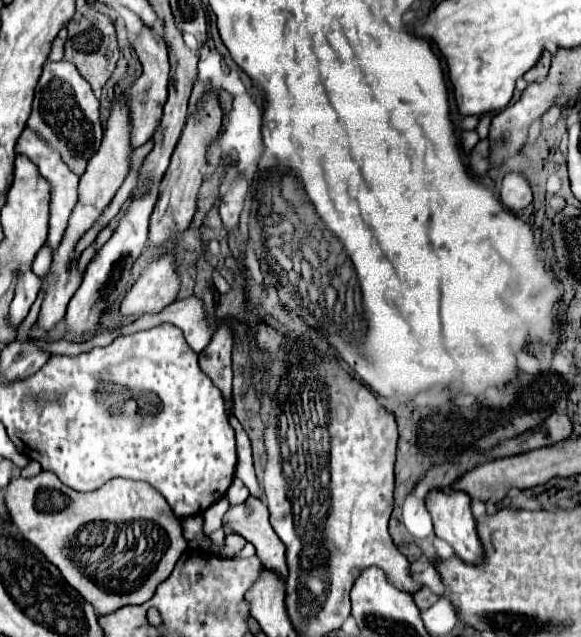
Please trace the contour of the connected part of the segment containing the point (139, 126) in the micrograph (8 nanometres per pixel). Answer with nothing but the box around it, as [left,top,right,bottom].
[126,27,170,149]

